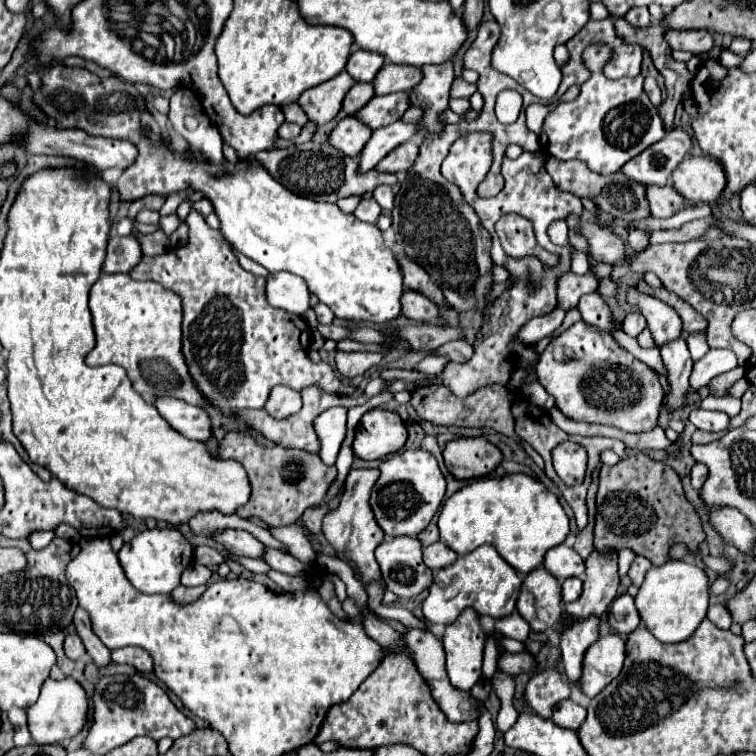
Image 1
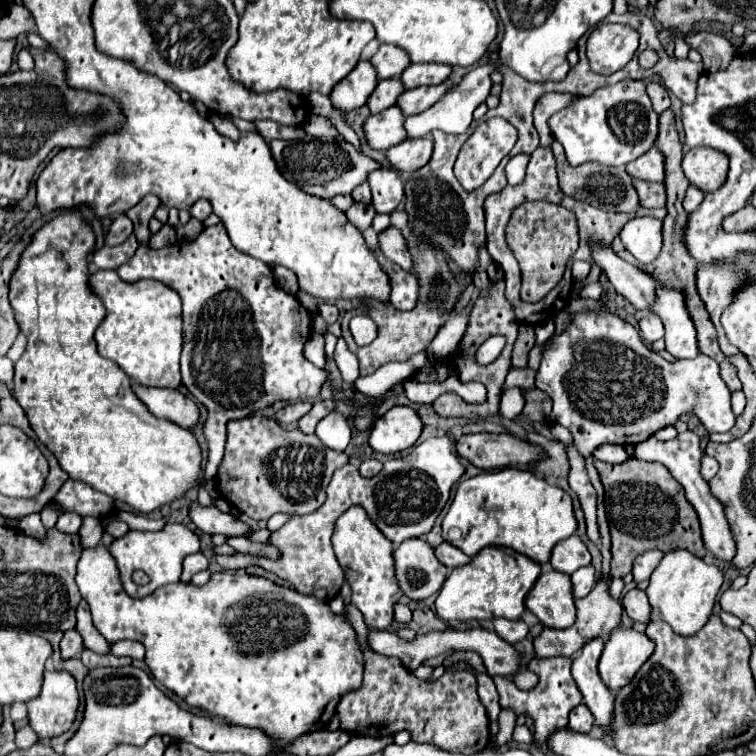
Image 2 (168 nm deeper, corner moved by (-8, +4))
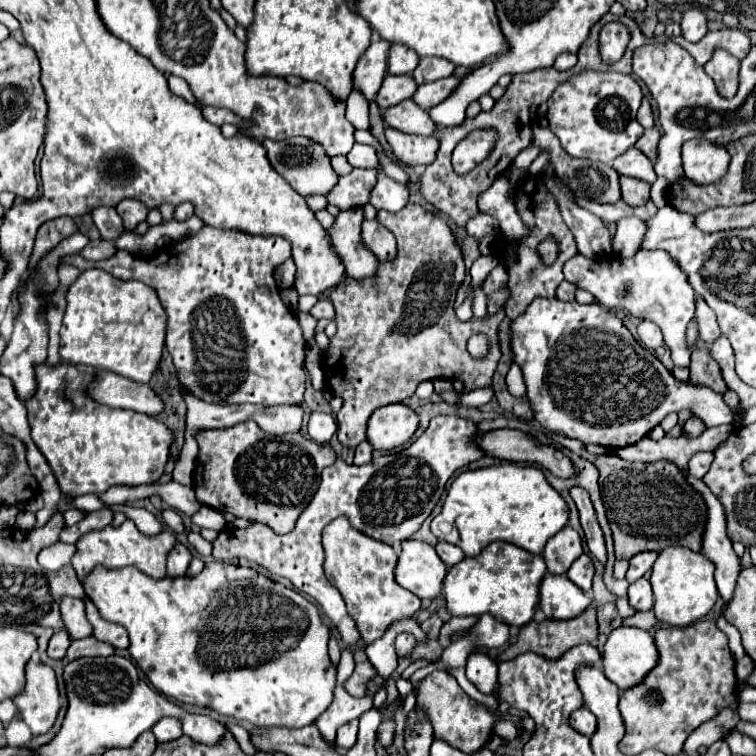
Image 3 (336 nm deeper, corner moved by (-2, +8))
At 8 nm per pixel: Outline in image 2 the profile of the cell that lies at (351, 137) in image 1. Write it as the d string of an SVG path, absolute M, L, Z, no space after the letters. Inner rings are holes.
M397 106L367 116L367 120L363 122L365 142L375 150L387 150L391 148L391 144L403 142L405 140L403 120L405 118Z

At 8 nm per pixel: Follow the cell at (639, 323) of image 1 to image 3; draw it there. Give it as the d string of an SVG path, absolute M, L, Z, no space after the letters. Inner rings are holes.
M643 320L643 322L639 324L637 332L639 332L639 342L641 342L645 348L649 348L649 350L657 350L659 346L663 346L661 330L659 330L653 322Z

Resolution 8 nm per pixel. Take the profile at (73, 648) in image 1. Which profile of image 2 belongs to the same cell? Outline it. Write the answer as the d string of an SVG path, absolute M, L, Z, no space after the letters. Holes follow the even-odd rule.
M69 630L61 640L61 656L63 658L75 658L83 650L85 650L85 646L83 646L83 638L79 636L79 632Z

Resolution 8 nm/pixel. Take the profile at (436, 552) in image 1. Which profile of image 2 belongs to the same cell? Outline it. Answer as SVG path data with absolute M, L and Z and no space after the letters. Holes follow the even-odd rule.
M449 542L439 544L439 546L435 548L435 556L437 556L437 560L439 560L443 566L447 566L447 568L463 566L463 564L469 562L469 556L463 554L459 548L455 548L455 546L449 544Z

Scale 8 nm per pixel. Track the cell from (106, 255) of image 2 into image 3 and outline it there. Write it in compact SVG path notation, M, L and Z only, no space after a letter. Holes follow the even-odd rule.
M91 240L79 254L85 258L85 260L91 260L91 262L99 262L99 260L105 260L113 254L115 246L113 242L109 240Z

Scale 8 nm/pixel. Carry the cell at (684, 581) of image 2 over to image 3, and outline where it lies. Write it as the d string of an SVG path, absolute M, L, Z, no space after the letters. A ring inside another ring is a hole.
M681 546L661 550L657 562L653 564L653 574L651 574L651 584L655 594L655 606L653 606L655 616L663 624L671 626L689 626L707 616L707 612L715 606L719 598L713 572L715 564L707 560L701 552L693 552Z

